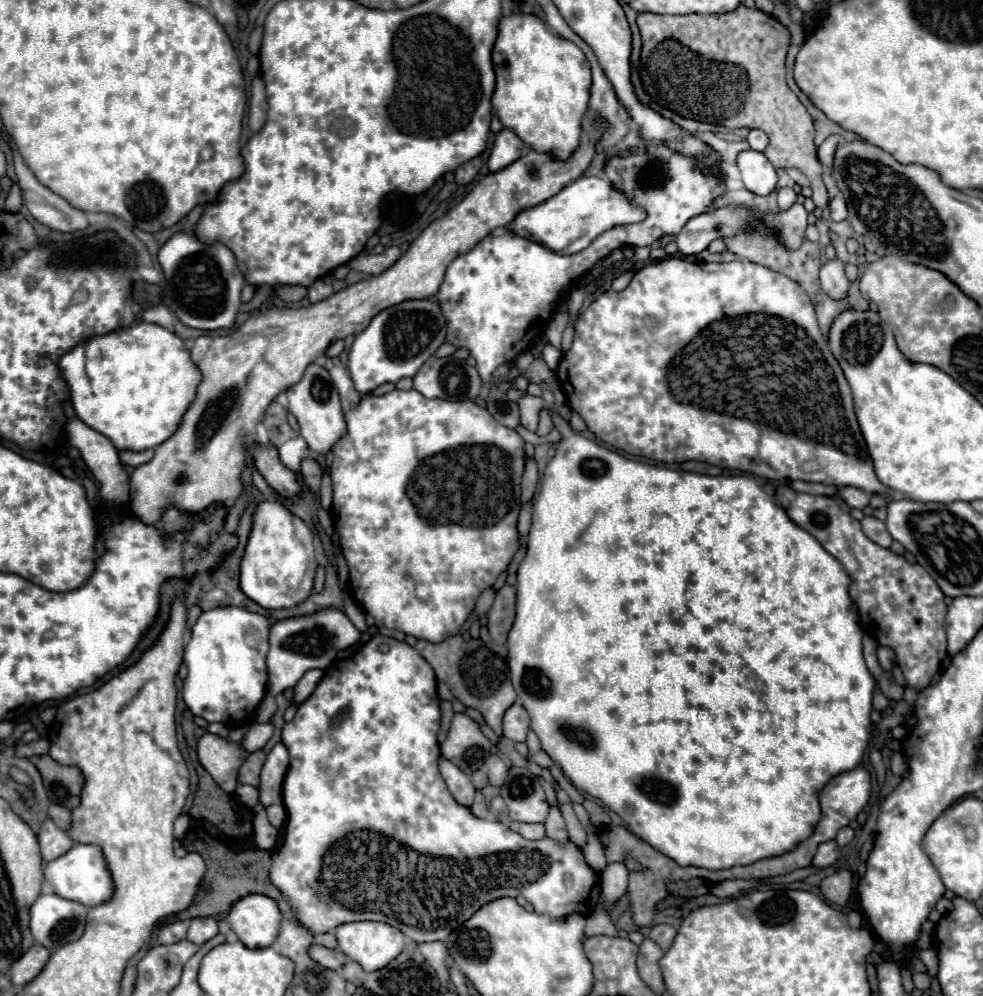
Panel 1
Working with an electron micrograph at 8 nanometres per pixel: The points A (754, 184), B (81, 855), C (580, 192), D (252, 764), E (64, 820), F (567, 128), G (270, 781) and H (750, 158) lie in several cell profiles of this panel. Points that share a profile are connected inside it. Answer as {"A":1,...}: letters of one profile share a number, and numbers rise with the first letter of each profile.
{"A":1,"B":2,"C":3,"D":4,"E":5,"F":6,"G":7,"H":1}

